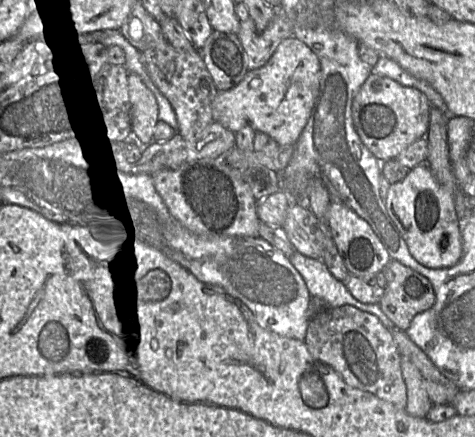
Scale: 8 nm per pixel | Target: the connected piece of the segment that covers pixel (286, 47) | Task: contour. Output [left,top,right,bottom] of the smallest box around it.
[212,38,320,146]

